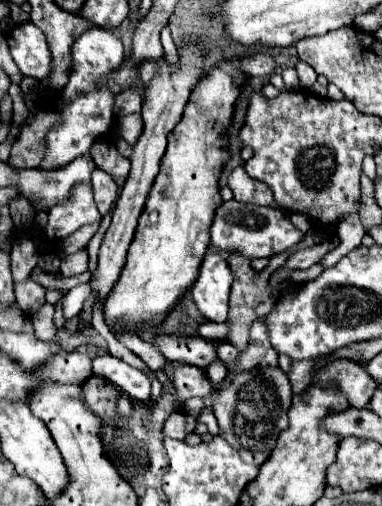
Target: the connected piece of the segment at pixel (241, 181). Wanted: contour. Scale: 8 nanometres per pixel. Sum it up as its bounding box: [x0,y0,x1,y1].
[228,166,280,208]

